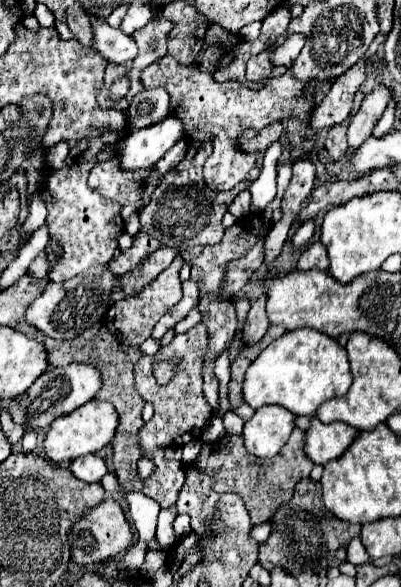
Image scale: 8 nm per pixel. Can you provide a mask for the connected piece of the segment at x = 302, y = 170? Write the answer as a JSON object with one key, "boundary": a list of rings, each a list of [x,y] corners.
{"boundary":[[[301,158],[293,162],[293,178],[291,184],[281,200],[283,218],[287,222],[293,222],[297,218],[297,212],[301,210],[301,204],[311,194],[315,184],[315,164],[309,158]]]}

